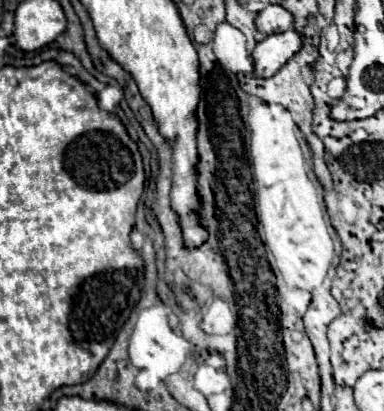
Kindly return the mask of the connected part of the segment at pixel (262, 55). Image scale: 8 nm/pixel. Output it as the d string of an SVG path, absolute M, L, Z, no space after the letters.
M294 29L268 35L252 51L254 75L256 77L276 75L284 67L284 63L288 63L300 51L300 47L302 47L300 35Z

